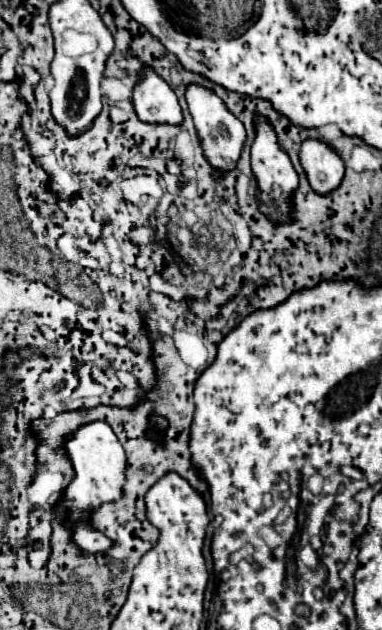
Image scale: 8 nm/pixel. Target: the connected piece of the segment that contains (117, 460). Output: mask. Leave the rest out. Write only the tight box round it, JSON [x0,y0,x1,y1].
[56,420,126,554]

